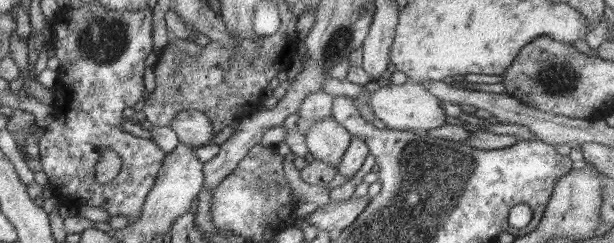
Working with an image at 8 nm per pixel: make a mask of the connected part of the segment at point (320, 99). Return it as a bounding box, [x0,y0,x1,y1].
[294,90,334,136]

